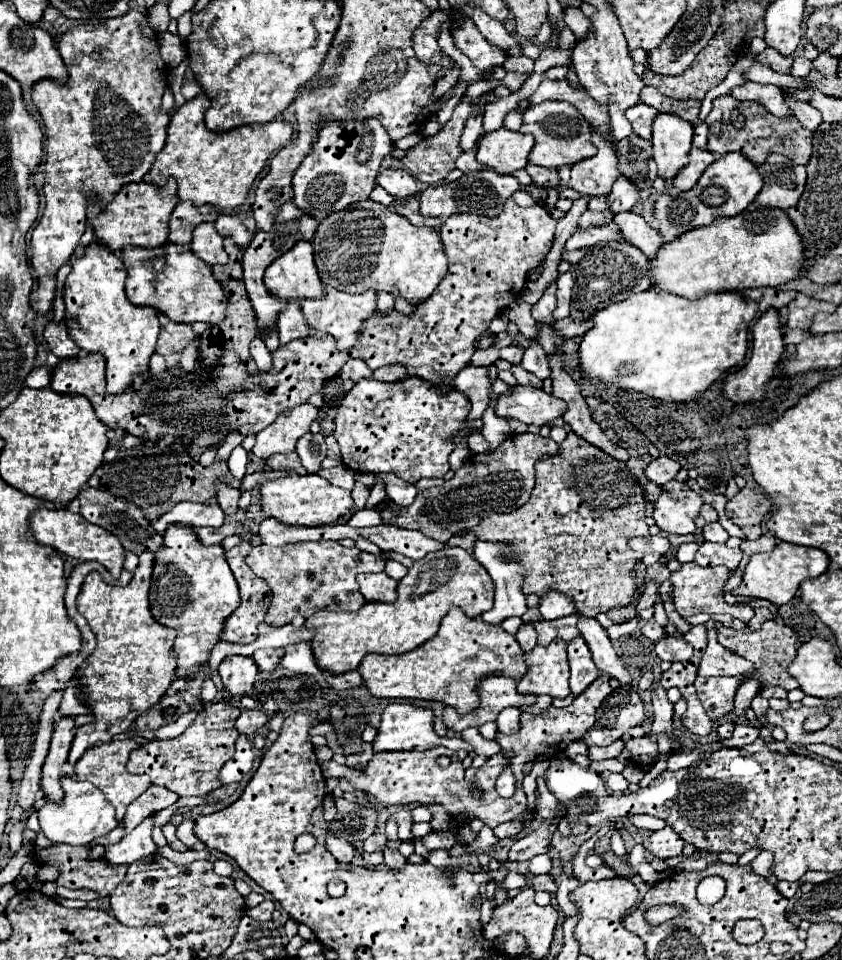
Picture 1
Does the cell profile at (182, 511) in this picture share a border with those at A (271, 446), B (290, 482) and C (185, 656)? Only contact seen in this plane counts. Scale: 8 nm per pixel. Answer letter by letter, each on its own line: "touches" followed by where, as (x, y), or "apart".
A: apart
B: apart
C: touches (179, 524)

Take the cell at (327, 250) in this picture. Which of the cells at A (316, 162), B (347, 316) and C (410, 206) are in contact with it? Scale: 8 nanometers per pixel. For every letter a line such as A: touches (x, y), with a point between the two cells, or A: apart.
A: touches (343, 209)
B: touches (350, 292)
C: touches (414, 224)

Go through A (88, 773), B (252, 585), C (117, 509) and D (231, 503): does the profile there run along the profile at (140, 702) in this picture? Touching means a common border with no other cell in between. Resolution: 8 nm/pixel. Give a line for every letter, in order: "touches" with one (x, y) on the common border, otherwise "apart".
A: touches (89, 748)
B: apart
C: touches (146, 551)
D: apart

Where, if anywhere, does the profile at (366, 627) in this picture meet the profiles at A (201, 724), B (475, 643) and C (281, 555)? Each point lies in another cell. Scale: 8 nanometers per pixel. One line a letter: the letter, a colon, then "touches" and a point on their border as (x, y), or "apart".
A: apart
B: touches (425, 641)
C: touches (336, 610)

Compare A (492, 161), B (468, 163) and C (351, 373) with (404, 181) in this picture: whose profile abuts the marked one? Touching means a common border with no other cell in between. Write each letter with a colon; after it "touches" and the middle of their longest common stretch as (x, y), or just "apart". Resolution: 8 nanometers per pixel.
A: apart
B: apart
C: apart

